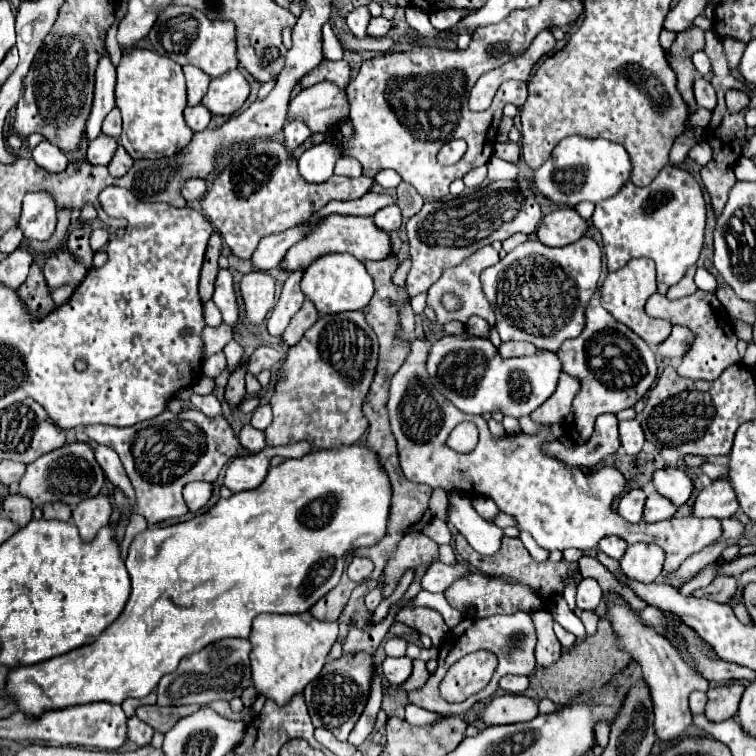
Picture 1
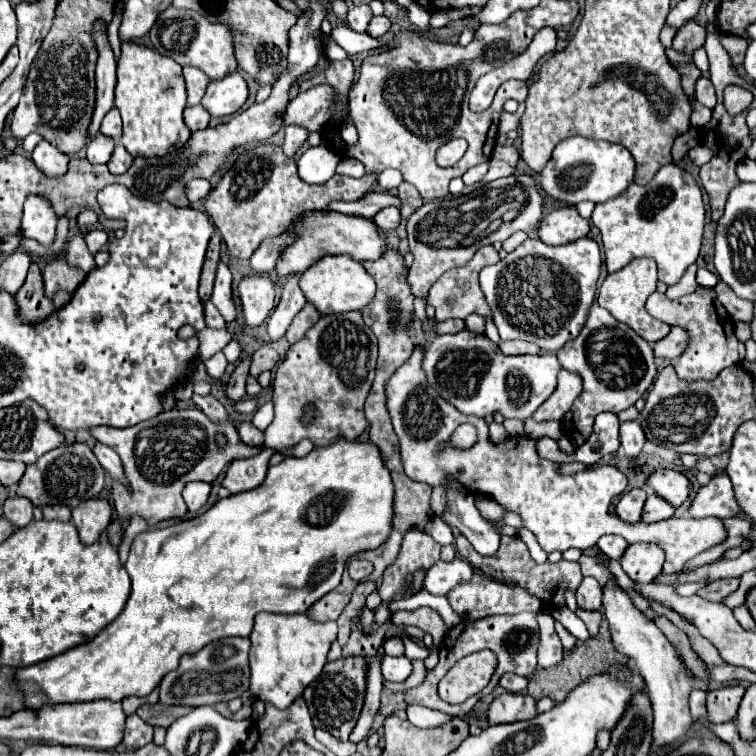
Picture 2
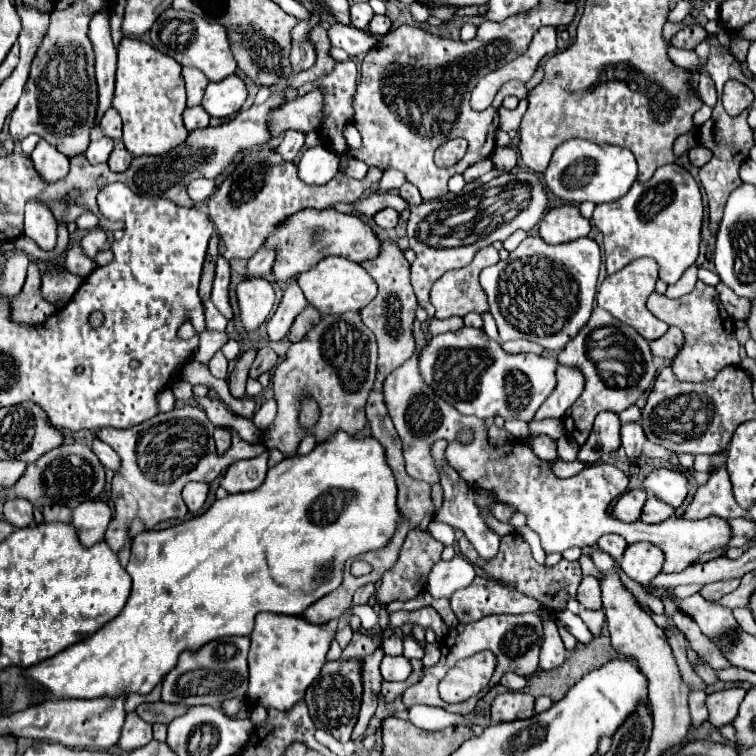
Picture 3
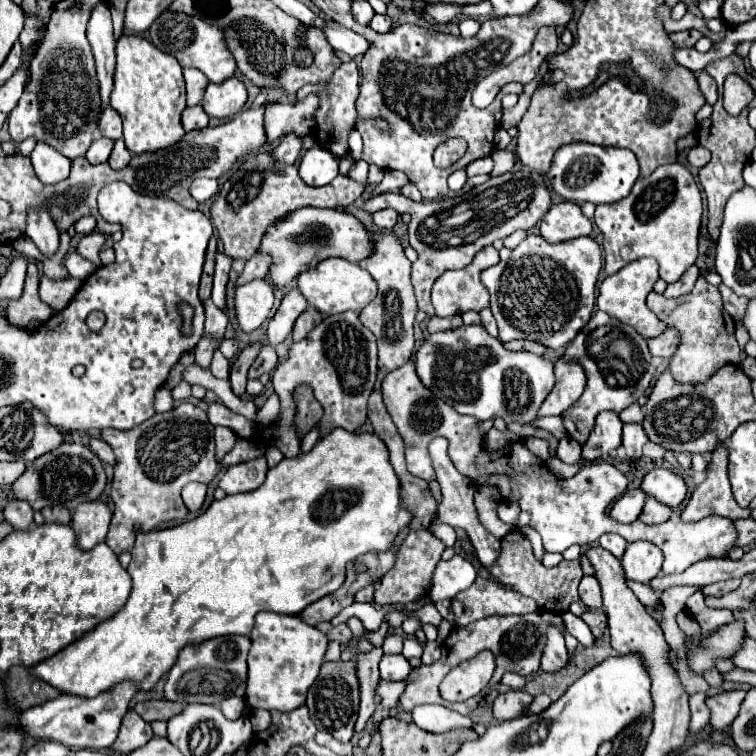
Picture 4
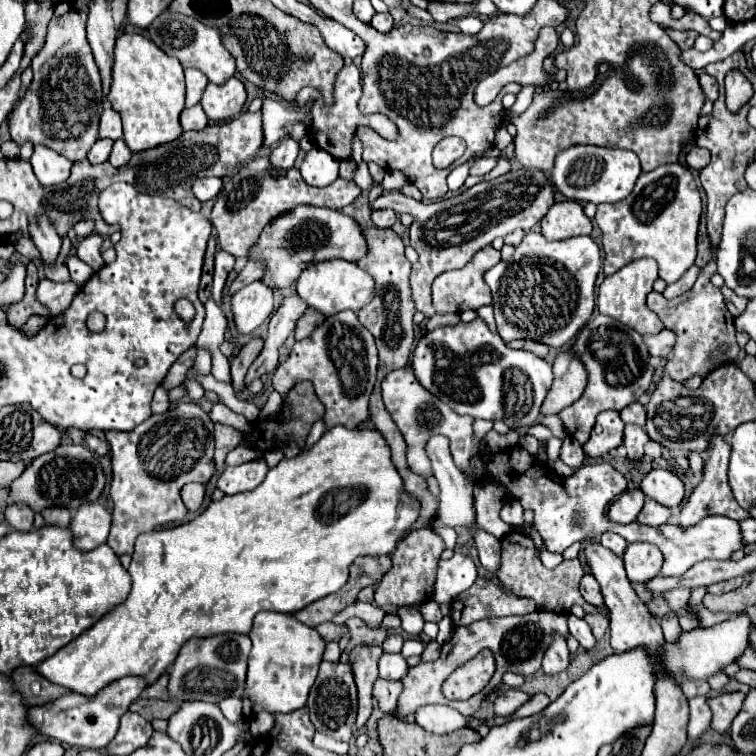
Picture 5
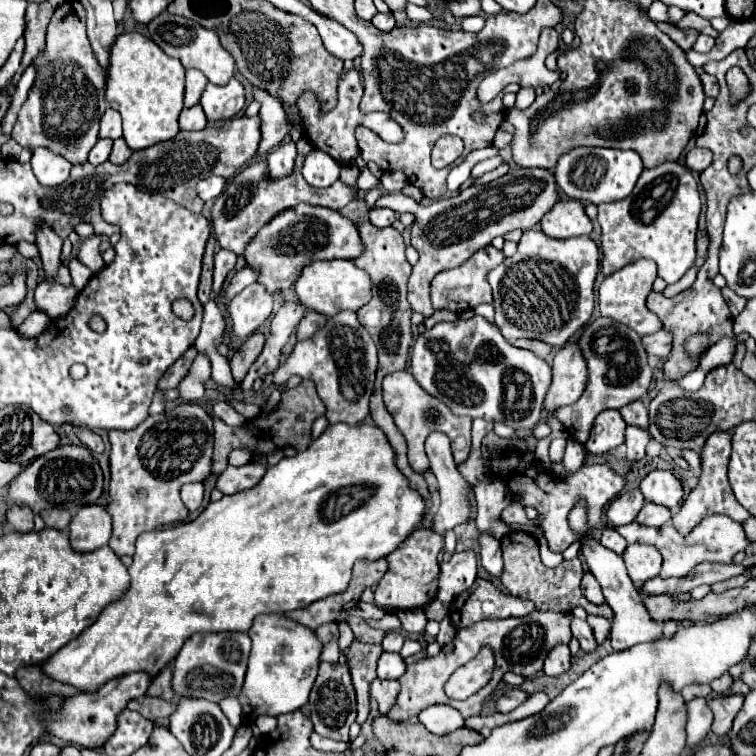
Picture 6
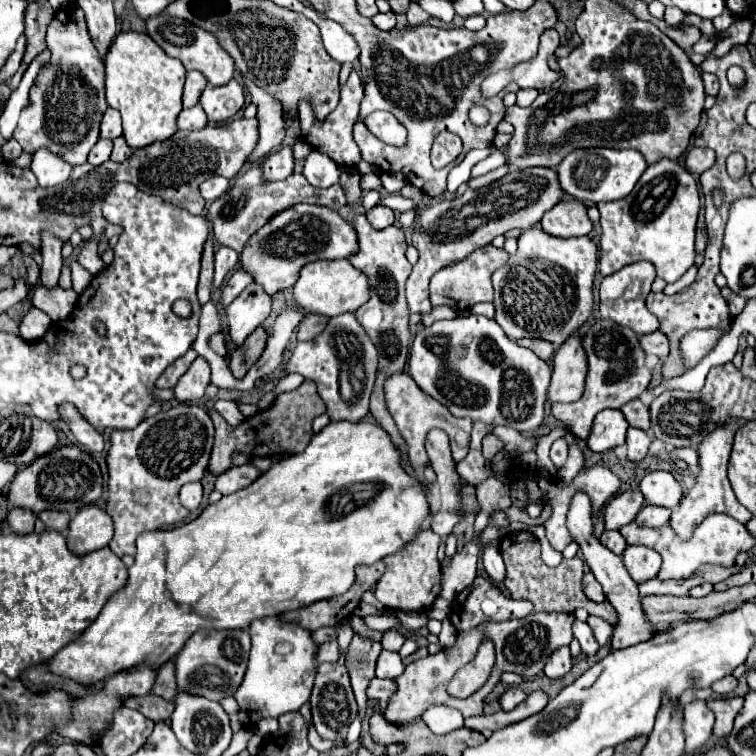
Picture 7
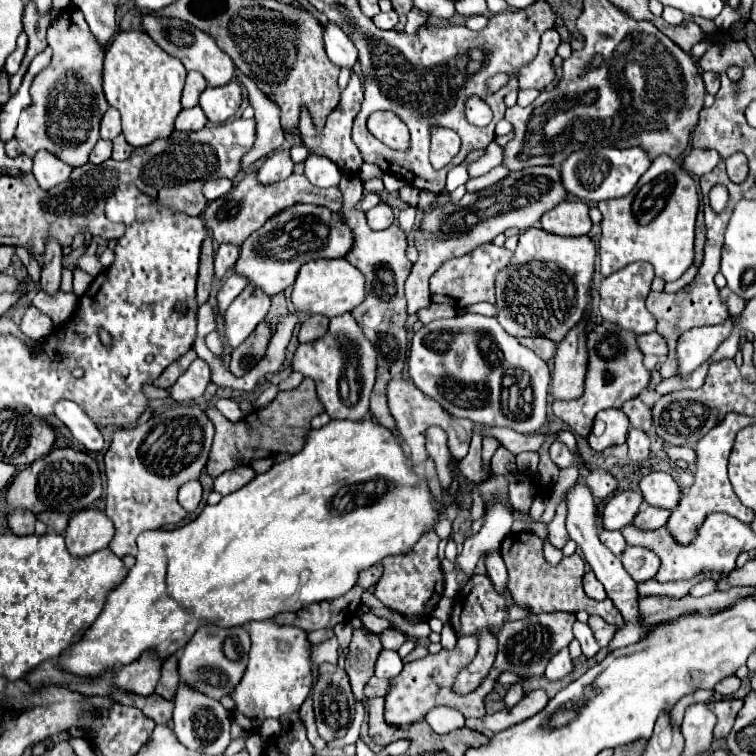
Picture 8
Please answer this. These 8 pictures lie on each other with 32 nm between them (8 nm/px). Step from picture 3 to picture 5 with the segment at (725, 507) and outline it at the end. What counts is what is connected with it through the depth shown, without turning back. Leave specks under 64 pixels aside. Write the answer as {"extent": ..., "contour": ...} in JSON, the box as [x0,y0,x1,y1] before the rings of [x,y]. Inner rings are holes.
{"extent":[676,436,748,528],"contour":[[[712,436],[712,444],[708,444],[708,448],[706,448],[706,462],[704,462],[702,482],[692,490],[692,494],[688,496],[688,502],[680,508],[680,512],[676,516],[676,524],[680,524],[680,528],[690,528],[692,524],[698,524],[708,514],[730,516],[736,522],[748,518],[748,512],[744,512],[744,508],[740,508],[740,504],[736,504],[736,500],[732,496],[732,490],[730,490],[728,476],[726,476],[728,458],[730,458],[730,444],[726,442],[726,438],[724,436]]]}

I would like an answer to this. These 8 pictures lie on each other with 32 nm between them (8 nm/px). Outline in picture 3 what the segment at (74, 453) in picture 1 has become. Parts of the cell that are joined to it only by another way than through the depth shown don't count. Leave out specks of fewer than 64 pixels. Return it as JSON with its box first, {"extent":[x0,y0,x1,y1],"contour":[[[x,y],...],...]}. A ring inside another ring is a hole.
{"extent":[14,442,104,510],"contour":[[[74,442],[62,444],[56,450],[40,456],[36,462],[28,464],[26,472],[14,486],[14,496],[28,500],[34,508],[42,508],[46,504],[62,504],[74,510],[78,504],[98,498],[98,494],[104,490],[104,484],[104,466],[96,458],[96,454],[88,446]]]}

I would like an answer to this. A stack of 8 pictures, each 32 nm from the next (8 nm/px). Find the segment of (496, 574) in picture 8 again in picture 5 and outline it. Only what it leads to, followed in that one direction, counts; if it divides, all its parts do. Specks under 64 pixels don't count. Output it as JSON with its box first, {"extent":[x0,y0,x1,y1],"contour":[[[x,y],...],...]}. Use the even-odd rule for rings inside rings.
{"extent":[474,528,500,574],"contour":[[[476,528],[474,532],[474,540],[476,540],[480,564],[494,574],[496,568],[500,568],[500,540],[496,540],[492,534],[480,528]]]}

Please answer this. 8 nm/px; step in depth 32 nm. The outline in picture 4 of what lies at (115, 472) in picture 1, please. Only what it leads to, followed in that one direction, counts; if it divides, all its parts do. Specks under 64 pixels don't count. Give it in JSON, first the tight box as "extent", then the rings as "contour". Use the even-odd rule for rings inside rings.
{"extent":[90,438,114,464],"contour":[[[90,438],[90,450],[92,450],[100,460],[106,460],[106,462],[114,464],[114,452],[112,452],[112,448],[110,448],[104,440]]]}

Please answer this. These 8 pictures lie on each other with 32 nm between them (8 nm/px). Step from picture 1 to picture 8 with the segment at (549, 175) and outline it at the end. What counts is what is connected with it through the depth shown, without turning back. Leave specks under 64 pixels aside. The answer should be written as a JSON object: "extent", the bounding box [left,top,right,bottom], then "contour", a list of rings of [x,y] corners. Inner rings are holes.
{"extent":[560,148,652,200],"contour":[[[584,148],[578,152],[572,152],[568,160],[564,160],[560,172],[564,180],[564,188],[584,200],[608,200],[608,198],[620,198],[626,196],[640,176],[650,168],[652,158],[642,148]]]}

